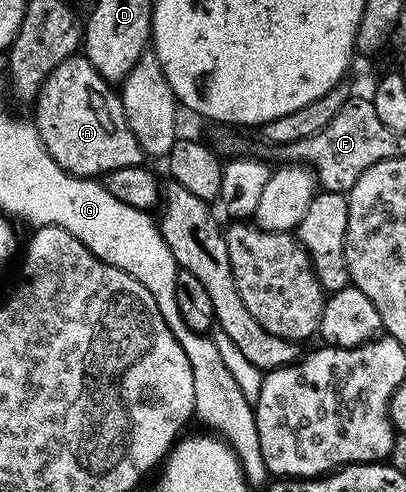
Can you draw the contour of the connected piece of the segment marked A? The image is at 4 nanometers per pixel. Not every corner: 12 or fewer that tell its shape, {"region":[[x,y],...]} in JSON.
{"region":[[75,54],[48,74],[32,123],[72,176],[136,168],[121,95]]}

